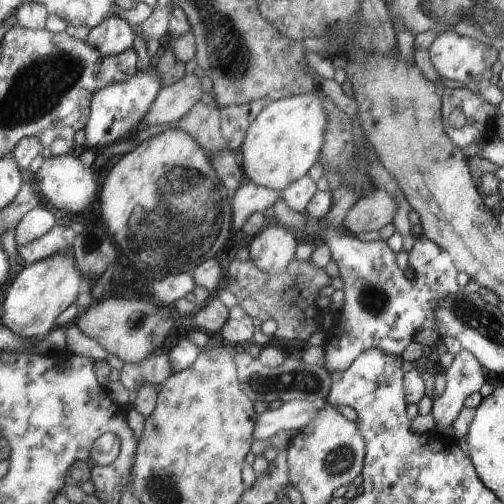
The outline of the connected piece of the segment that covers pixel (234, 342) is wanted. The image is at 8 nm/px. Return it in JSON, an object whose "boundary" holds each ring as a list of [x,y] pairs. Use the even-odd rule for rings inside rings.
{"boundary":[[[237,304],[230,309],[229,320],[223,326],[221,336],[226,345],[237,349],[254,343],[255,332],[256,326],[253,318]]]}

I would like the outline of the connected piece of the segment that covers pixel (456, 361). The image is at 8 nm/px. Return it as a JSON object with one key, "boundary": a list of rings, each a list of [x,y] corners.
{"boundary":[[[463,349],[461,354],[453,358],[453,362],[446,370],[447,386],[443,396],[433,400],[432,415],[437,420],[437,426],[445,428],[451,426],[459,412],[465,408],[465,400],[479,392],[481,386],[487,382],[487,370],[483,364],[469,350]]]}

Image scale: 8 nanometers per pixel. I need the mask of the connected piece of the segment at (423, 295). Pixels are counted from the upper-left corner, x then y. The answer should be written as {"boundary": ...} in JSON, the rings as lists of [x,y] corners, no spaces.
{"boundary":[[[306,213],[303,215],[306,217],[303,233],[318,237],[322,243],[329,245],[340,277],[345,282],[340,323],[336,330],[330,332],[324,344],[326,359],[323,367],[330,373],[349,370],[361,354],[374,348],[401,356],[414,343],[415,334],[420,330],[431,328],[438,332],[439,302],[461,292],[457,284],[458,264],[447,250],[431,238],[422,236],[412,251],[411,264],[416,275],[409,280],[397,266],[397,253],[389,248],[386,241],[363,242],[346,228],[336,227],[323,232],[323,219],[313,218]]]}

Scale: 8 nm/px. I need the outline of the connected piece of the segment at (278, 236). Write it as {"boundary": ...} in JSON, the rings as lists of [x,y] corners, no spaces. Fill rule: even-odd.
{"boundary":[[[271,221],[252,239],[250,259],[269,274],[281,274],[295,260],[299,244],[291,227]]]}

